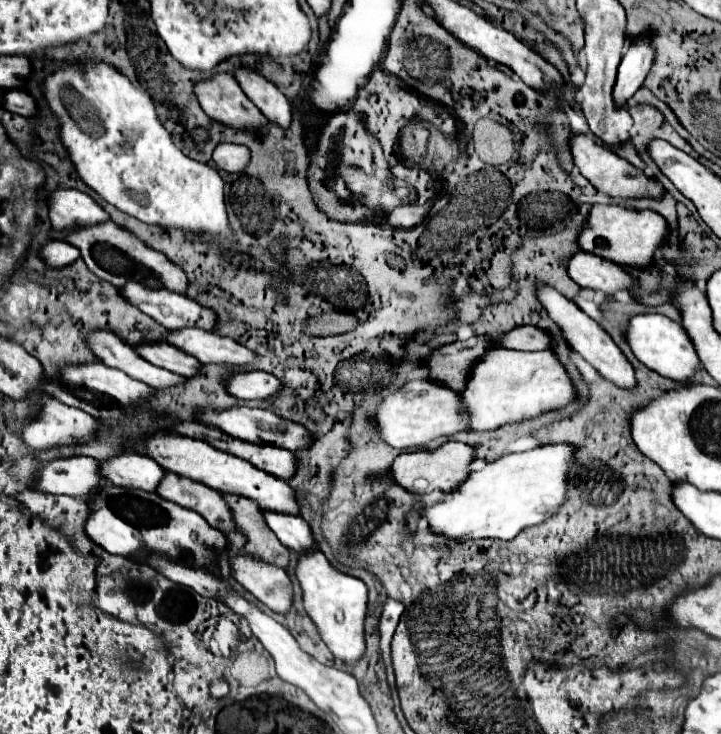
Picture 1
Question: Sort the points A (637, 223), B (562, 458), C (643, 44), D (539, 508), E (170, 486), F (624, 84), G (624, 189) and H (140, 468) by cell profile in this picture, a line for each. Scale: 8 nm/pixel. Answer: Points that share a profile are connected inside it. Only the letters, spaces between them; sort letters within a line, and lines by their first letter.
A
B D
C F
E
G
H

